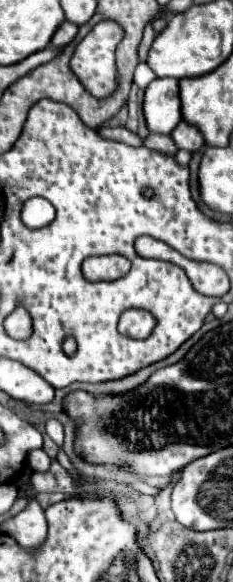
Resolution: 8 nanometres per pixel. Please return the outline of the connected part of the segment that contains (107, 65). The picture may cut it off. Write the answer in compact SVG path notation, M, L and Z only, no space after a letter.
M107 19L101 21L93 27L93 31L75 47L75 53L69 61L71 71L75 73L75 77L81 81L81 85L87 89L87 93L91 93L93 97L99 99L107 99L113 95L113 91L117 89L117 67L115 67L115 49L121 43L125 31L121 29L121 25L117 25L115 21Z

